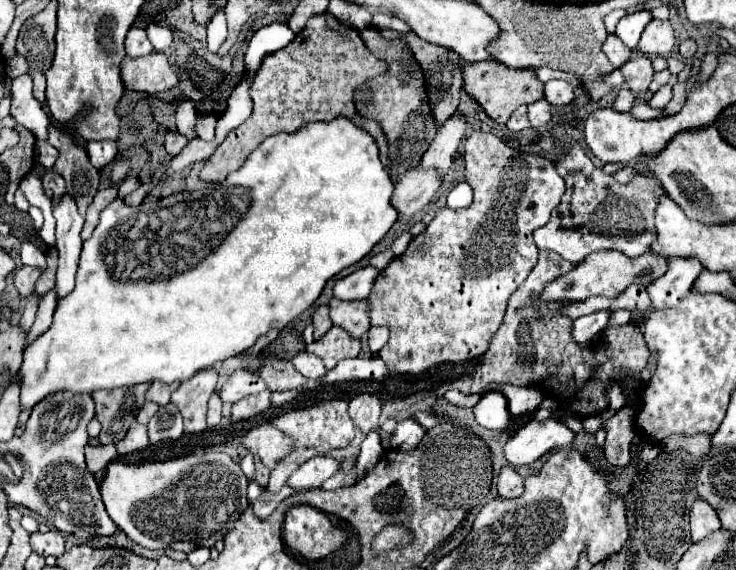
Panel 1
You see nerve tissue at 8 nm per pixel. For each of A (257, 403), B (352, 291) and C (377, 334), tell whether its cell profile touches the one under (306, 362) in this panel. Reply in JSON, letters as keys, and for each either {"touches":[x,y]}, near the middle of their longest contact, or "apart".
{"A":"apart","B":"apart","C":"apart"}

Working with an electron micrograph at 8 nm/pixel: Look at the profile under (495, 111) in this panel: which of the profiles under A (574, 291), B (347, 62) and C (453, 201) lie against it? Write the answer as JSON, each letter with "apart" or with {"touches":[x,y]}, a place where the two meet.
{"A":"apart","B":"apart","C":"apart"}

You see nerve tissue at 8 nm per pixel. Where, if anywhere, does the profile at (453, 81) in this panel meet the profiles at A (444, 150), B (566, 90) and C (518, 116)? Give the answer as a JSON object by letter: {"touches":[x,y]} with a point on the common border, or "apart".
{"A":{"touches":[447,118]},"B":"apart","C":"apart"}

